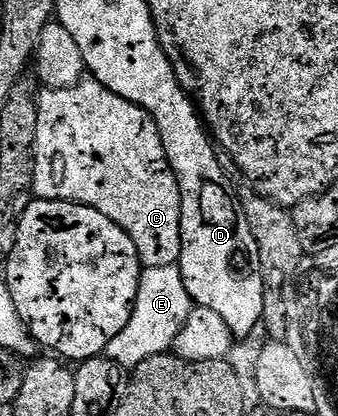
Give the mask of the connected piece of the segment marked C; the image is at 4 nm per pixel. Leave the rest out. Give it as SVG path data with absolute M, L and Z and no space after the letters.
M87 77L71 90L51 90L46 88L38 94L37 108L39 109L39 125L36 126L36 151L33 164L33 189L32 194L39 199L63 200L68 203L81 203L85 207L95 208L103 213L109 220L115 221L120 228L131 237L137 255L141 258L142 268L153 266L171 266L176 264L181 257L181 184L172 167L169 158L165 155L165 140L153 121L153 116L142 107L121 99L117 94L102 85L97 79Z

